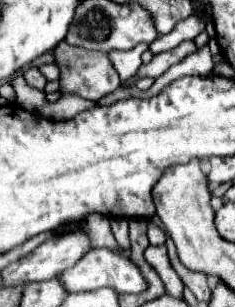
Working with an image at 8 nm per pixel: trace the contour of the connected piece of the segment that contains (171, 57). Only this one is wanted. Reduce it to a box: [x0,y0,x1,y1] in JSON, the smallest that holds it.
[137,41,197,79]

